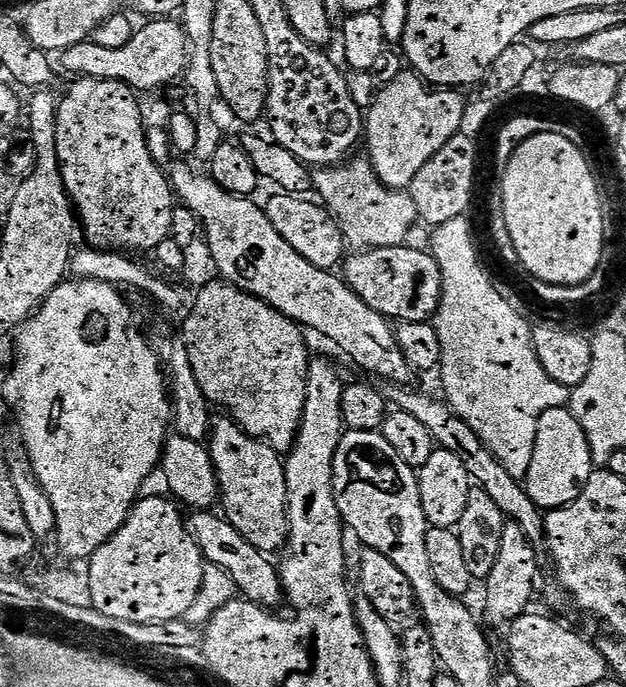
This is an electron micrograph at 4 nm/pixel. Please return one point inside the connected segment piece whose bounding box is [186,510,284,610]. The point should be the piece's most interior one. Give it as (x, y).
(257, 580)

